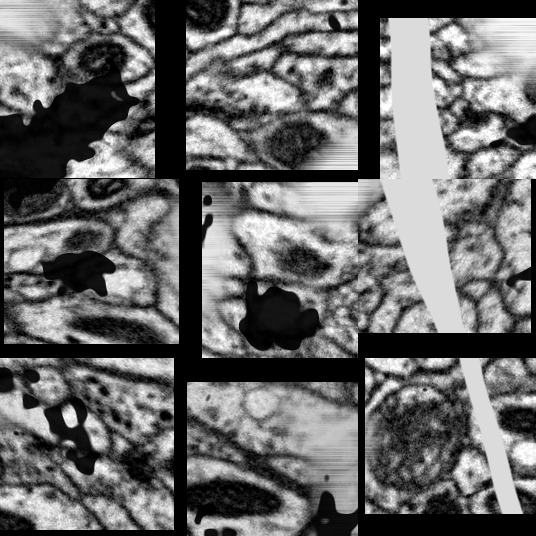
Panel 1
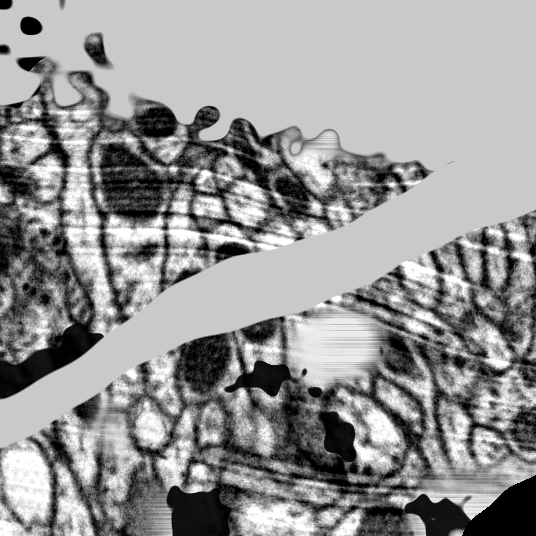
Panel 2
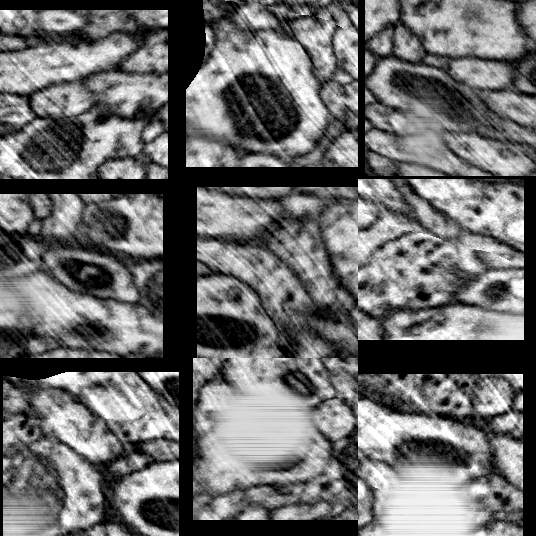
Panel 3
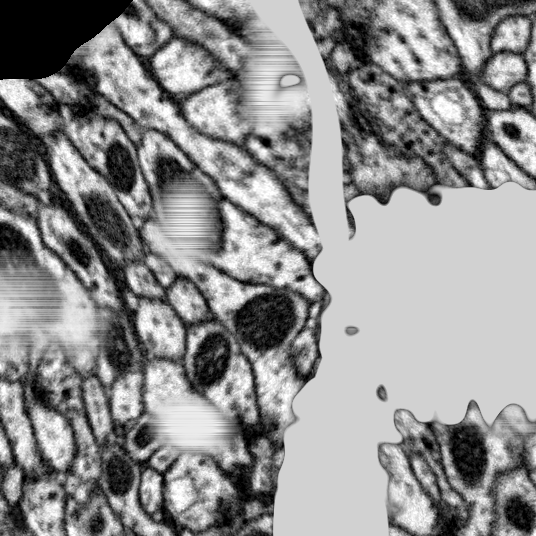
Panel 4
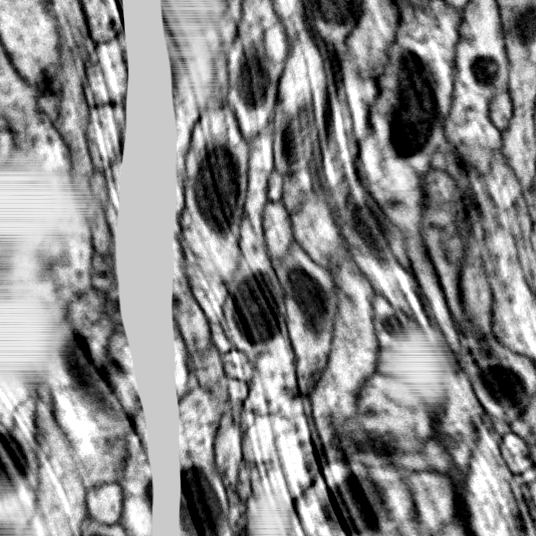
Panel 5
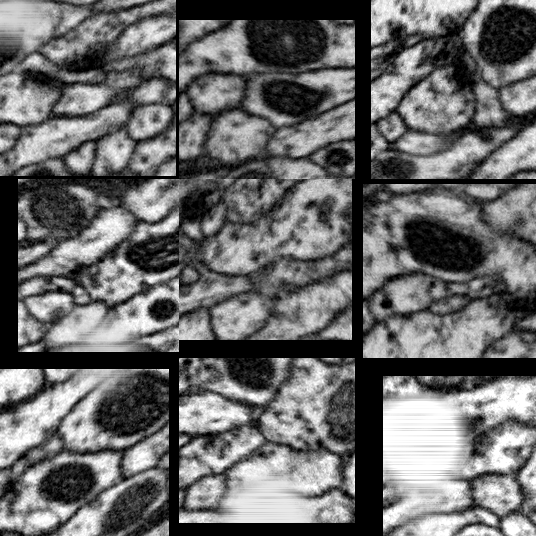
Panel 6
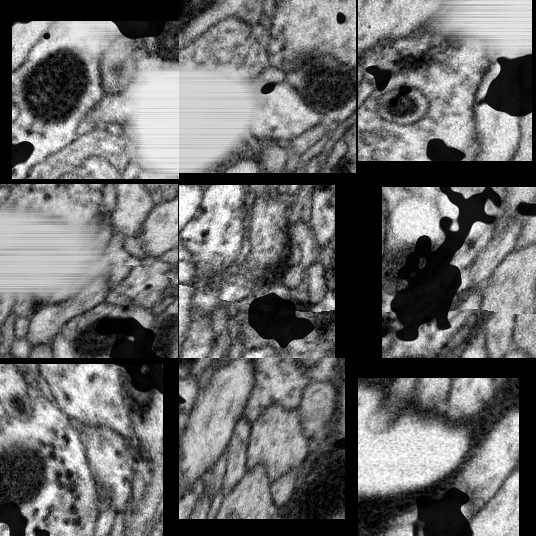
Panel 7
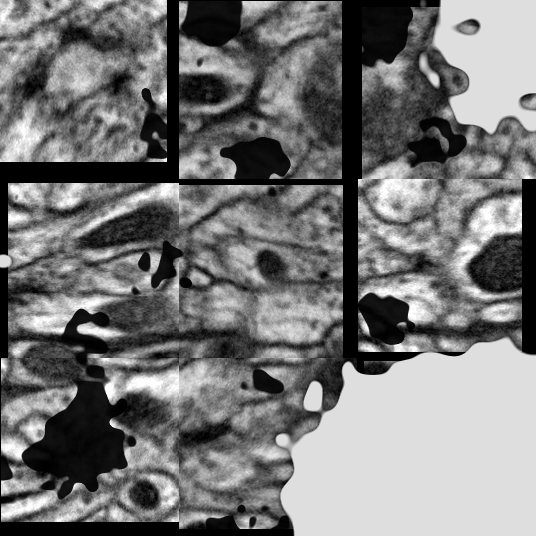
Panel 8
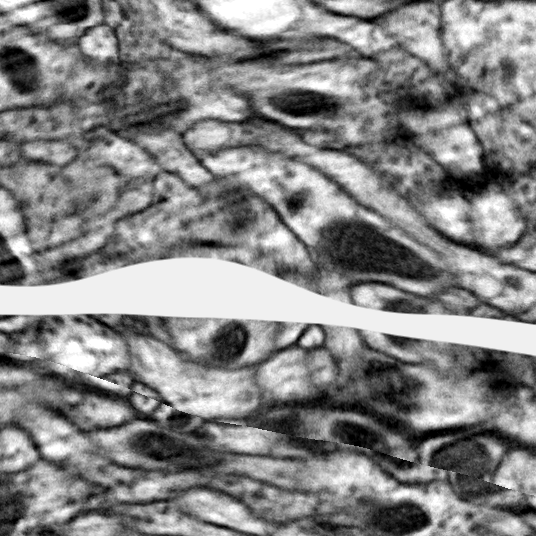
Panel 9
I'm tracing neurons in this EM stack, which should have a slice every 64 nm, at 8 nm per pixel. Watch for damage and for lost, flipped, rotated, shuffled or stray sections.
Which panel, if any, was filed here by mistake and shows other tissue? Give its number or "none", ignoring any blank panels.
7

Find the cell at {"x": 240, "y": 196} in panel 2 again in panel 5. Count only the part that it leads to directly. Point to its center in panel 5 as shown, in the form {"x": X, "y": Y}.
{"x": 315, "y": 230}

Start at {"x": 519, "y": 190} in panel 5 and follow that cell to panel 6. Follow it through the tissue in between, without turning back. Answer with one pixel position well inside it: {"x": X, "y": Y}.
{"x": 80, "y": 100}

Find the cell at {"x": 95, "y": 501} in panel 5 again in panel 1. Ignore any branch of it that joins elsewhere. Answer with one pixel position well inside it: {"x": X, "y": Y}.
{"x": 470, "y": 471}

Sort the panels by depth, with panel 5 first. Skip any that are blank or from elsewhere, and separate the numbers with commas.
5, 6, 4, 2, 9, 8, 3, 1

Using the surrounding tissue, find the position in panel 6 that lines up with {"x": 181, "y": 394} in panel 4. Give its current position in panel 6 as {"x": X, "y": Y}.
{"x": 305, "y": 128}

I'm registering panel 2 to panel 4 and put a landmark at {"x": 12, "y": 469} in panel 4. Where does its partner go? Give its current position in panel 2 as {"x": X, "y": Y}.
{"x": 474, "y": 277}

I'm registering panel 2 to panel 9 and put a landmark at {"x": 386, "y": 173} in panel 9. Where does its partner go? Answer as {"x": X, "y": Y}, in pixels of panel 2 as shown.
{"x": 58, "y": 225}

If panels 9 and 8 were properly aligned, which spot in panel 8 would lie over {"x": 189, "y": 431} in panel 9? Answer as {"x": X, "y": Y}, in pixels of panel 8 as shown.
{"x": 332, "y": 357}

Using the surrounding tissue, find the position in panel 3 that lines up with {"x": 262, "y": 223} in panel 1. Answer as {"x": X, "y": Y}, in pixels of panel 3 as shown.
{"x": 505, "y": 49}

